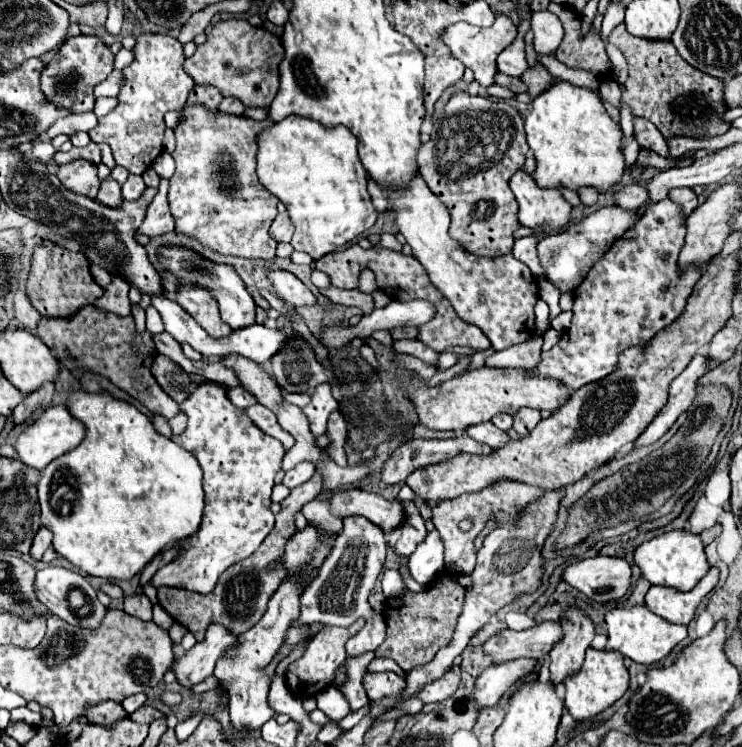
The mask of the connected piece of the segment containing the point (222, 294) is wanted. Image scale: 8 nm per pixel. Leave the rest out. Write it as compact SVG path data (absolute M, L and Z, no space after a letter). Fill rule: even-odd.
M160 248L158 258L164 264L164 268L168 272L172 272L180 282L196 282L198 286L208 286L208 290L212 290L212 296L218 300L222 320L232 330L246 328L246 326L254 324L254 320L256 320L256 304L254 304L252 296L248 294L244 282L240 280L240 276L236 274L234 268L204 260L200 254L196 254L196 252L188 250L188 248Z

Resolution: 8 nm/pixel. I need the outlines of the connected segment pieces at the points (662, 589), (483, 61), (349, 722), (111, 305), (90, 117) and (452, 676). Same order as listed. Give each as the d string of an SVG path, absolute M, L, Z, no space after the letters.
M710 568L710 572L698 582L696 590L688 594L676 594L676 590L668 590L666 586L652 586L646 594L646 606L660 618L672 624L688 626L694 618L694 612L700 600L716 586L718 582L718 568Z
M498 14L494 26L490 26L490 28L476 28L476 26L472 26L472 24L466 24L466 22L458 22L456 26L450 26L450 28L444 32L444 42L448 44L448 48L452 50L452 54L454 54L458 60L464 62L466 68L474 70L474 78L476 78L484 88L488 88L488 86L494 84L494 76L496 76L496 72L498 72L498 66L496 66L498 54L500 54L506 46L510 46L510 44L514 42L516 34L518 34L518 30L516 30L516 26L512 24L512 20L510 20L508 16L504 16L504 14Z
M367 704L366 706L360 708L359 710L353 712L351 711L346 718L343 718L341 722L339 722L340 728L344 731L351 729L355 726L366 714L370 712L370 705Z
M112 276L110 286L106 288L104 296L98 298L96 308L108 310L108 312L116 312L118 316L128 316L130 314L128 290L130 290L130 284L122 276Z
M84 112L84 114L70 114L68 118L60 118L50 130L48 136L58 136L58 134L73 134L74 132L89 132L96 126L98 118L94 112Z
M452 666L448 670L448 674L444 674L444 678L428 684L416 698L424 700L426 704L428 702L442 702L442 700L450 698L458 686L460 686L460 668Z

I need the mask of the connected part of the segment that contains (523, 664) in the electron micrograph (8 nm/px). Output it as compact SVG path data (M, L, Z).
M516 658L500 664L490 664L476 680L476 704L480 708L496 706L500 698L518 682L532 674L536 668L534 658Z

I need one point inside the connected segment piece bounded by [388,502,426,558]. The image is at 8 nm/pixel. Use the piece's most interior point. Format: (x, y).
(403, 540)

